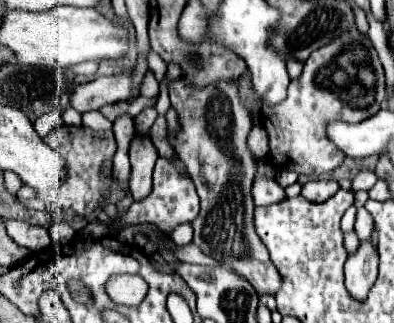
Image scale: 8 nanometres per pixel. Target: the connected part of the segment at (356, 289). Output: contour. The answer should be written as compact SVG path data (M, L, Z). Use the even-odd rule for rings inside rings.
M362 241L356 253L348 255L346 261L346 287L350 295L358 301L364 301L370 287L374 285L378 275L378 253L372 241Z

